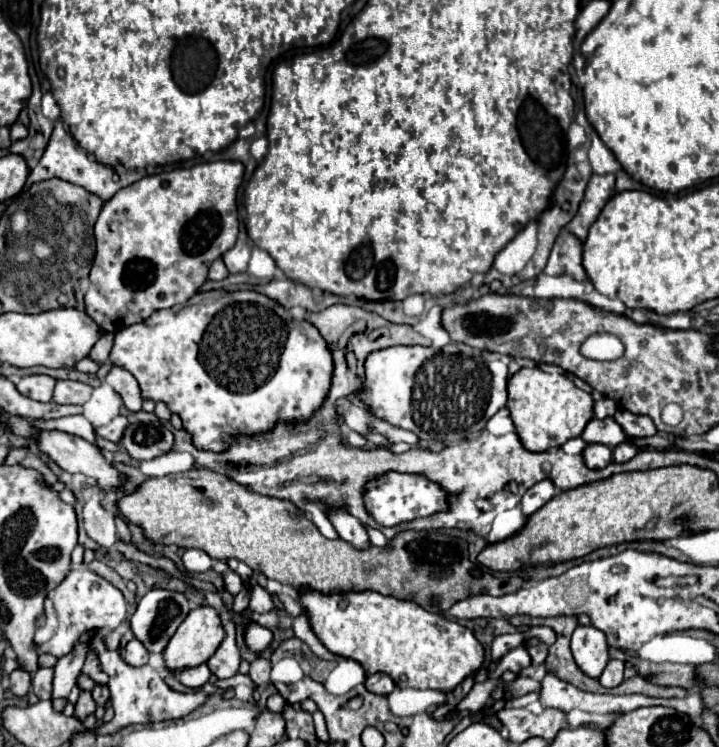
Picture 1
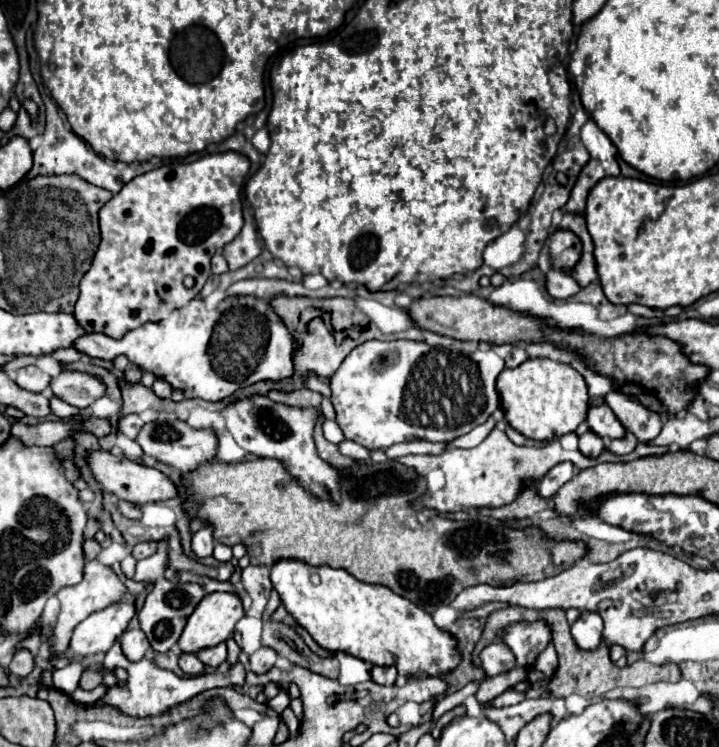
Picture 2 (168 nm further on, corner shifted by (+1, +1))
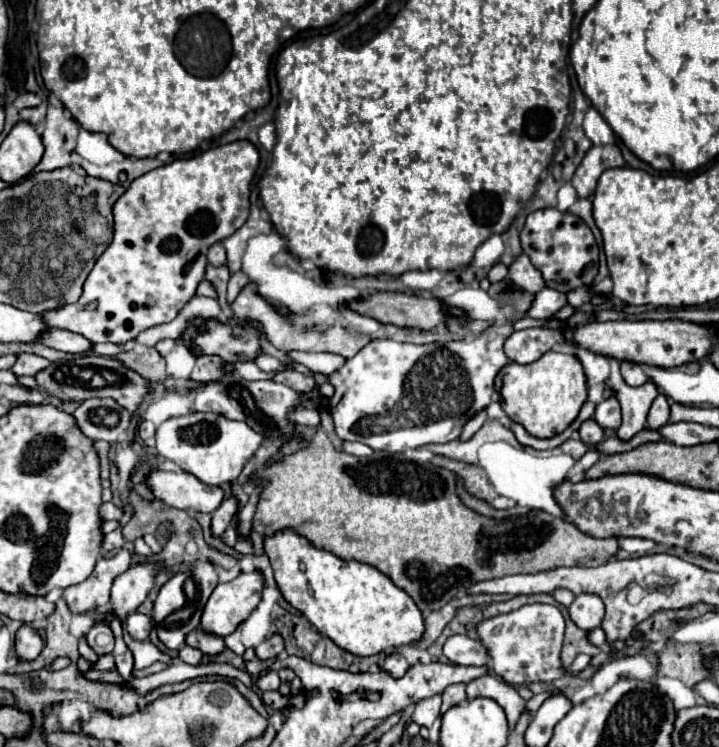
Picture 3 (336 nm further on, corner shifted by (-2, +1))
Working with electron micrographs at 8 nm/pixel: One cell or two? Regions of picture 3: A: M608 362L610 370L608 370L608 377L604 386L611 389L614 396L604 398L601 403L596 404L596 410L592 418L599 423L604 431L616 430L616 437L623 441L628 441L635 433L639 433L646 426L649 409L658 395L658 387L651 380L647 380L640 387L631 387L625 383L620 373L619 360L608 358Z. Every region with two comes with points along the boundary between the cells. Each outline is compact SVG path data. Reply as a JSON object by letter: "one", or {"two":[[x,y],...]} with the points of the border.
{"A":{"two":[[613,396],[617,399],[621,411],[621,422],[616,430]]}}

